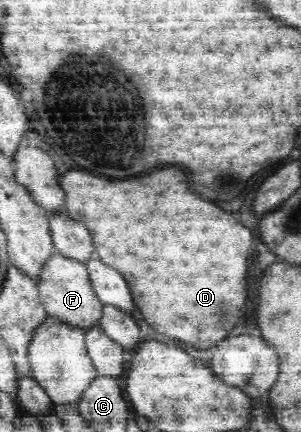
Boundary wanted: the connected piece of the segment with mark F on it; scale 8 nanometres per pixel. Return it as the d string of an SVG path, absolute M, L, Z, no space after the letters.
M53 254L42 272L38 274L36 285L42 306L49 316L83 331L98 326L105 304L98 300L92 290L86 263L78 263L77 260L61 254Z

